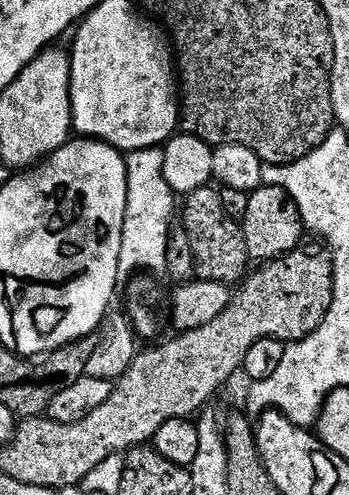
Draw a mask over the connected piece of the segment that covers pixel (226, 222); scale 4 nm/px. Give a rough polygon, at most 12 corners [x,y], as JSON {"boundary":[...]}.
{"boundary":[[211,185],[183,199],[195,277],[236,284],[250,266],[241,223]]}

